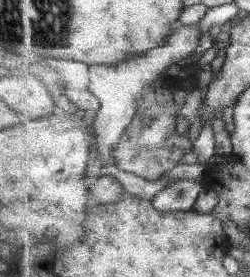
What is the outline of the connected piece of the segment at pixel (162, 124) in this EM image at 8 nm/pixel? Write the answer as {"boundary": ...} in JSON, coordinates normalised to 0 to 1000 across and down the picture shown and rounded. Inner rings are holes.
{"boundary":[[[784,227],[716,242],[680,238],[652,278],[596,314],[564,365],[564,394],[508,462],[480,513],[452,534],[452,581],[472,610],[516,617],[600,657],[640,650],[664,625],[712,596],[728,560],[768,549],[776,516],[700,466],[692,394],[716,397],[744,379],[744,357],[788,314],[800,245]]]}

